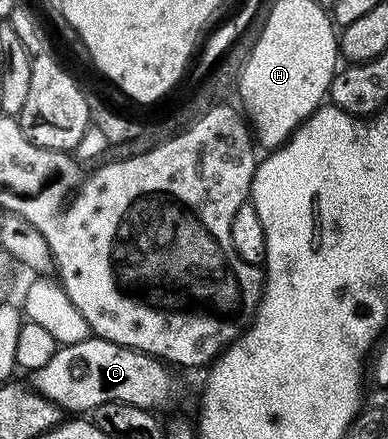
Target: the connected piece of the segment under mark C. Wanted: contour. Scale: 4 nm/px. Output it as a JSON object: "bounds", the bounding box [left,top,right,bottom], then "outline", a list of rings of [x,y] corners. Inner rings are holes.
{"bounds":[29,338,175,414],"outline":[[[88,338],[76,344],[56,347],[53,358],[37,371],[30,373],[29,383],[36,392],[52,400],[61,409],[71,414],[87,414],[101,402],[125,402],[138,408],[160,410],[171,400],[175,384],[167,373],[164,361],[126,348],[108,340]]]}

